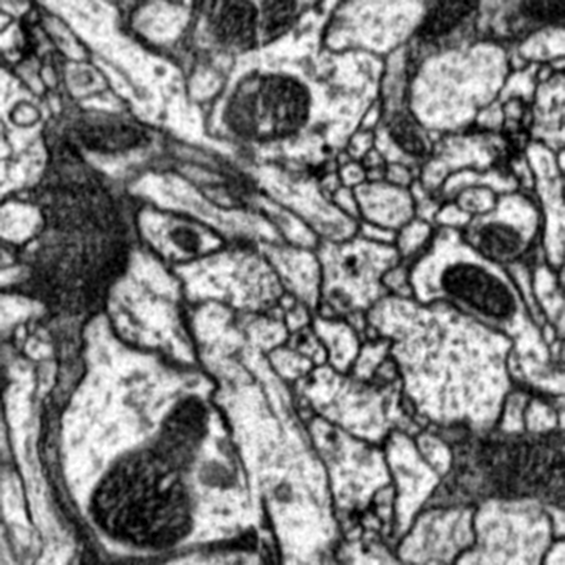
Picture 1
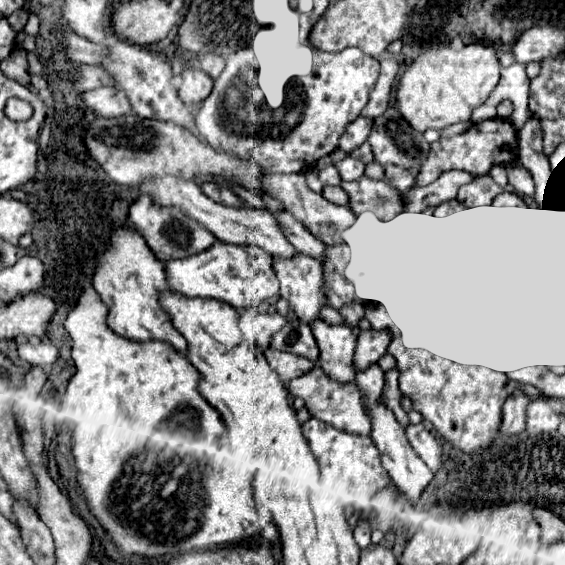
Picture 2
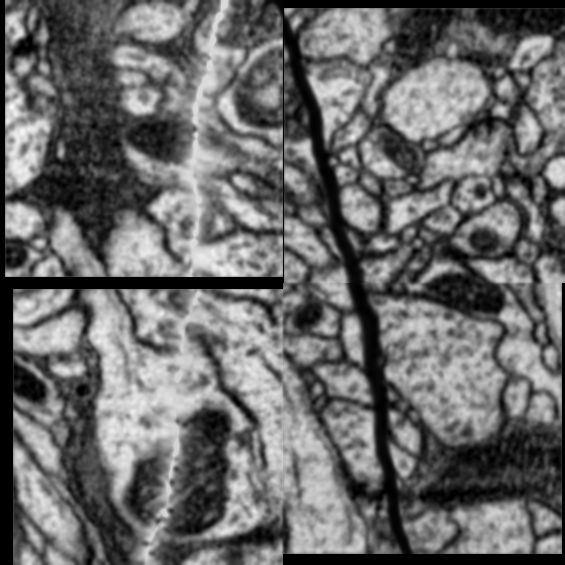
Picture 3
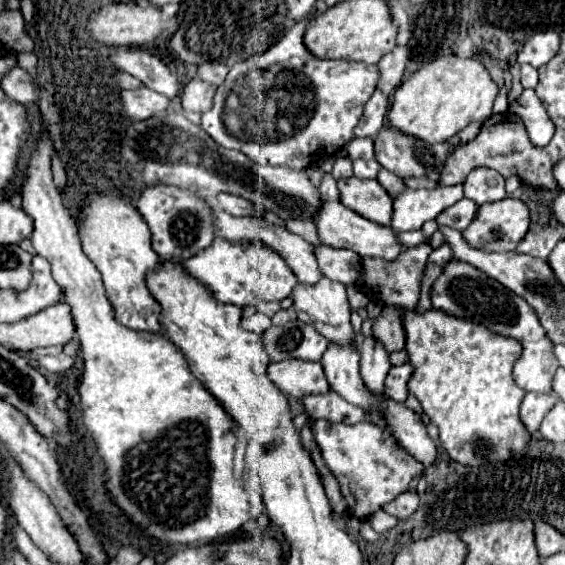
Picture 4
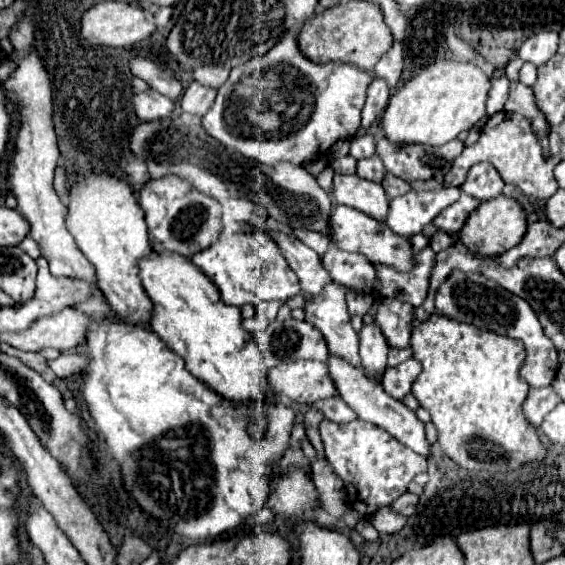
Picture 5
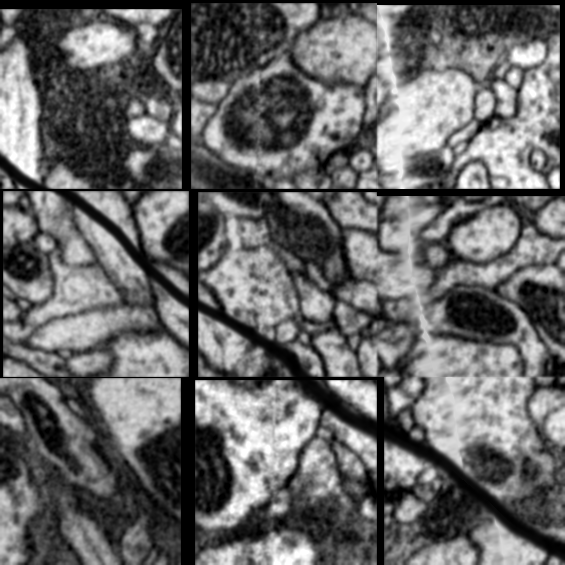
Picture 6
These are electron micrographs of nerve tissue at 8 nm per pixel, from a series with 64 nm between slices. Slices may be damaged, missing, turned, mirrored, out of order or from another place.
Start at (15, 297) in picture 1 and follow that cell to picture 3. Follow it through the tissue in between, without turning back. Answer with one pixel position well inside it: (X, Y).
(60, 335)

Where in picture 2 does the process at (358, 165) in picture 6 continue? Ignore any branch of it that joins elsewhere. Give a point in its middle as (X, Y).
(364, 154)

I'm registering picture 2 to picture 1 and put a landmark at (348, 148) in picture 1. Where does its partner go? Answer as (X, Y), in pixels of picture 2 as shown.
(342, 146)

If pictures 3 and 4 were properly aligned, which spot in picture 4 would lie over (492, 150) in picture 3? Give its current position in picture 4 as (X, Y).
(504, 146)

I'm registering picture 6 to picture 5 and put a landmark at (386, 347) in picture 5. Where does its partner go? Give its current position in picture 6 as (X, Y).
(377, 372)

